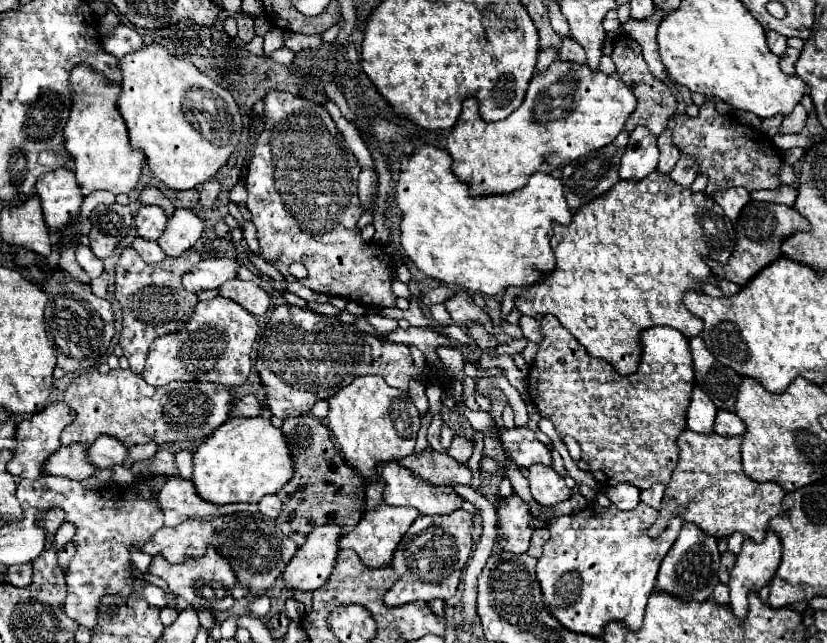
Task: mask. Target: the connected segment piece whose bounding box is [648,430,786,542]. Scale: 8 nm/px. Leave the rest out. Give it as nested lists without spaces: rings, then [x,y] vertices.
[[[684,430],[678,436],[680,462],[672,472],[672,480],[666,486],[662,508],[658,520],[650,526],[648,536],[658,538],[670,518],[682,516],[686,522],[696,524],[708,536],[730,538],[734,532],[748,536],[754,542],[762,542],[770,518],[782,516],[784,490],[778,484],[758,484],[742,472],[740,446],[742,436],[718,436],[718,434],[698,434]]]

